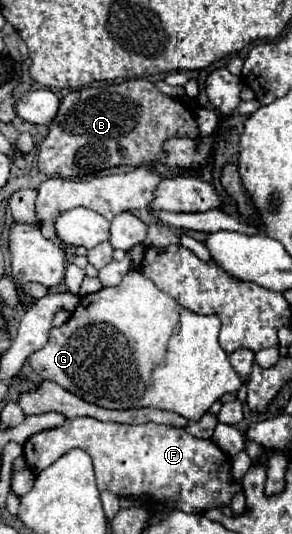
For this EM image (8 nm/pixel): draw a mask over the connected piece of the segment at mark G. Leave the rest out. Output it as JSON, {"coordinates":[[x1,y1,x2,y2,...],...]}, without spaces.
{"coordinates":[[129,271,119,285,103,287,93,295,81,297,69,321,51,329,49,343,31,355,29,365,45,381,53,381,87,403,105,409,157,407,189,421,199,421,221,395,235,393,243,385,217,341,219,329,221,321,217,315,197,315,159,291,139,271]]}

